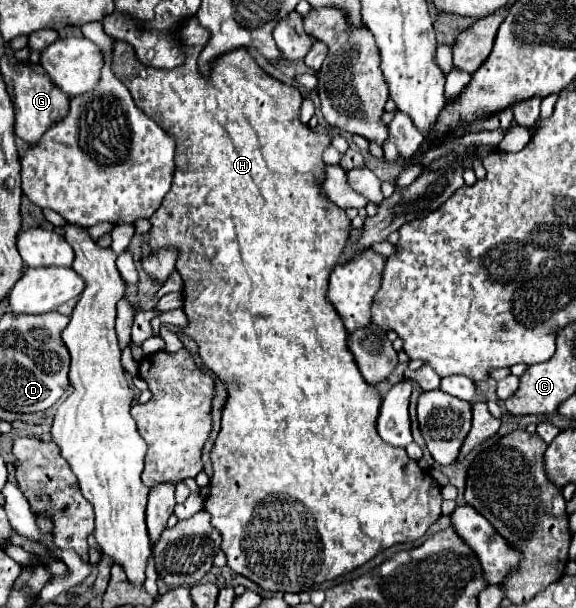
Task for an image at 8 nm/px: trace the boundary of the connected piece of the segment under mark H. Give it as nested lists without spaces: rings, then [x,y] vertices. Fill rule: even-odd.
[[[190,18],[190,20],[186,20],[186,22],[182,24],[182,28],[180,28],[178,34],[180,34],[182,50],[184,50],[184,54],[186,54],[186,62],[184,62],[182,66],[174,68],[174,70],[158,70],[158,68],[146,68],[146,66],[140,66],[138,58],[134,56],[134,50],[130,48],[130,44],[124,44],[124,42],[116,42],[116,46],[114,46],[114,54],[112,54],[112,64],[114,64],[114,72],[116,72],[116,76],[118,76],[118,78],[128,86],[128,90],[130,90],[130,94],[132,94],[136,106],[142,108],[142,110],[146,112],[148,118],[152,118],[158,126],[162,126],[162,128],[164,128],[170,136],[174,136],[174,140],[176,140],[176,172],[174,172],[174,184],[172,184],[172,188],[170,188],[170,192],[166,194],[166,198],[164,198],[162,206],[158,208],[158,212],[150,218],[150,220],[152,220],[152,230],[148,232],[148,244],[150,244],[152,250],[158,250],[160,246],[174,246],[174,248],[178,248],[176,270],[178,270],[178,272],[182,274],[182,278],[184,278],[184,312],[186,312],[186,316],[188,316],[188,320],[190,320],[190,324],[184,328],[184,334],[188,334],[190,338],[194,338],[194,340],[198,342],[198,346],[200,346],[200,356],[202,356],[204,364],[206,364],[206,366],[208,366],[208,368],[210,368],[218,378],[222,378],[222,380],[228,384],[228,392],[230,392],[228,404],[226,404],[226,408],[224,408],[224,412],[222,412],[222,430],[220,430],[220,436],[218,436],[218,440],[216,440],[216,444],[214,444],[214,450],[210,452],[210,458],[212,458],[212,462],[214,462],[214,474],[212,474],[212,480],[210,480],[212,490],[210,490],[210,496],[206,498],[204,510],[212,514],[212,524],[214,524],[214,528],[218,528],[218,532],[222,534],[222,550],[224,550],[224,554],[228,556],[228,566],[230,566],[236,574],[242,574],[242,576],[250,578],[250,580],[256,582],[262,590],[270,590],[270,592],[308,592],[308,590],[312,590],[314,586],[318,586],[318,584],[322,584],[322,582],[326,582],[326,580],[334,580],[334,578],[338,578],[338,576],[342,576],[342,574],[346,574],[346,572],[352,572],[352,570],[360,568],[362,564],[366,564],[368,560],[372,560],[378,552],[382,552],[382,550],[386,550],[386,548],[390,548],[390,546],[394,546],[394,544],[414,542],[414,540],[422,538],[422,536],[426,534],[426,530],[428,530],[428,528],[430,528],[438,518],[440,518],[440,504],[442,504],[440,486],[438,486],[438,482],[436,482],[430,474],[426,474],[426,472],[418,466],[416,460],[408,458],[408,454],[406,454],[404,448],[388,446],[388,444],[378,436],[378,432],[376,432],[376,418],[378,418],[378,412],[380,412],[382,396],[380,396],[380,392],[378,392],[374,386],[370,386],[370,384],[366,384],[366,380],[362,380],[362,374],[358,372],[358,366],[354,364],[354,356],[350,356],[350,350],[346,348],[348,332],[346,332],[346,328],[344,328],[340,316],[338,316],[336,310],[332,308],[332,304],[326,300],[328,276],[330,276],[332,268],[336,266],[336,260],[338,260],[338,256],[342,254],[342,248],[344,248],[344,244],[346,244],[346,240],[348,240],[348,232],[350,232],[350,228],[352,228],[352,226],[350,226],[350,220],[348,220],[348,216],[346,216],[346,212],[344,212],[342,208],[338,208],[336,204],[332,204],[328,198],[324,198],[324,196],[320,194],[320,190],[318,190],[318,188],[320,188],[322,174],[324,174],[322,152],[330,146],[330,138],[328,138],[326,134],[312,132],[308,126],[304,126],[304,124],[298,120],[298,116],[300,116],[300,104],[302,104],[302,96],[300,96],[300,92],[298,92],[296,88],[292,88],[292,86],[286,86],[286,84],[282,84],[282,82],[270,78],[270,76],[268,76],[268,74],[266,74],[266,72],[264,72],[264,70],[262,70],[262,68],[252,60],[252,56],[248,56],[246,50],[234,50],[234,52],[228,52],[228,54],[220,56],[220,58],[214,62],[210,76],[208,76],[208,78],[202,78],[200,72],[198,72],[196,60],[198,60],[202,48],[206,46],[208,32],[198,24],[196,18]],[[282,524],[292,524],[292,526],[294,526],[294,534],[292,534],[290,530],[284,530]],[[272,526],[280,526],[280,530],[274,534],[274,532],[270,530]],[[280,534],[286,534],[286,536],[290,534],[290,536],[292,536],[292,538],[290,538],[292,544],[288,546],[288,550],[278,546],[280,542],[276,542],[276,536],[280,538]]]

